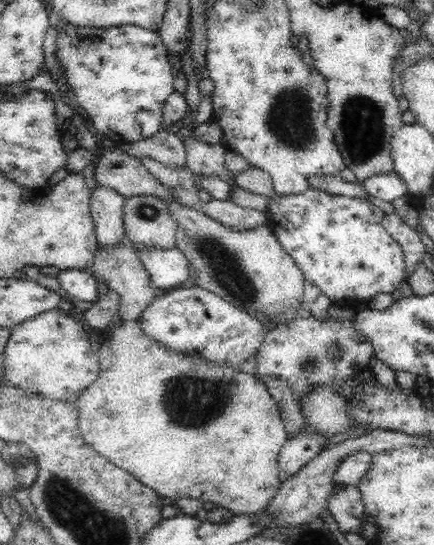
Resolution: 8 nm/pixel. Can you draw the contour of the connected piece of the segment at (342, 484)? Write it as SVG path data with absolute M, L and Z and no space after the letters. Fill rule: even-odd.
M364 450L354 455L344 456L336 466L332 476L334 488L347 488L352 486L358 488L359 482L365 478L372 464L372 455Z

